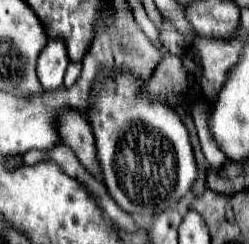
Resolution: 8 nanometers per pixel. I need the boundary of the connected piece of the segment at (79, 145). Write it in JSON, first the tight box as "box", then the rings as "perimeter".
{"box":[59,112,103,180],"perimeter":[[[65,112],[59,122],[59,134],[61,134],[63,144],[69,146],[77,154],[81,164],[97,180],[103,180],[99,162],[95,160],[95,134],[91,130],[91,124],[75,112]]]}

